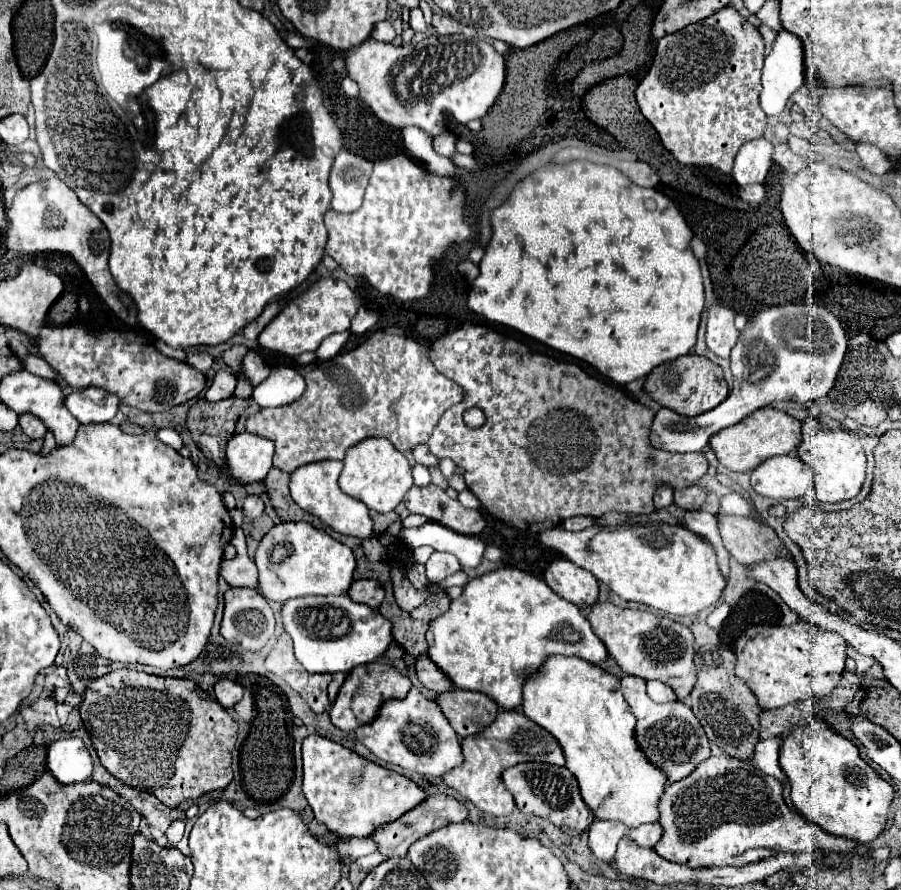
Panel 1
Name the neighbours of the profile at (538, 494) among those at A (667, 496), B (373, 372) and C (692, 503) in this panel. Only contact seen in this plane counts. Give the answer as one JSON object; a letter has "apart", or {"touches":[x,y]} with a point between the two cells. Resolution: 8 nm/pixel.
{"A":{"touches":[656,488]},"B":{"touches":[447,378]},"C":{"touches":[685,486]}}

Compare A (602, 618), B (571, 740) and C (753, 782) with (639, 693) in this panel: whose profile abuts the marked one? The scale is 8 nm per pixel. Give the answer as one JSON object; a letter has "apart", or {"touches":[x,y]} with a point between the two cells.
{"A":{"touches":[637,676]},"B":{"touches":[635,737]},"C":{"touches":[690,772]}}

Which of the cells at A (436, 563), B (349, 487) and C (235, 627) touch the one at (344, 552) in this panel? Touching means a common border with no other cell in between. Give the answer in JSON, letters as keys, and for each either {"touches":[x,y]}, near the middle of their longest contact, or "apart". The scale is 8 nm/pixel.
{"A":"apart","B":"apart","C":{"touches":[262,594]}}

